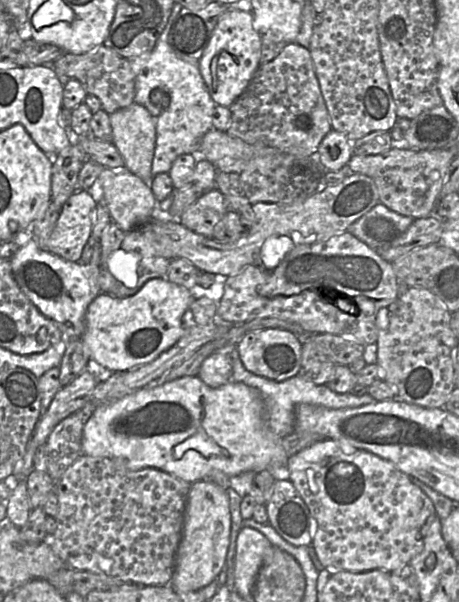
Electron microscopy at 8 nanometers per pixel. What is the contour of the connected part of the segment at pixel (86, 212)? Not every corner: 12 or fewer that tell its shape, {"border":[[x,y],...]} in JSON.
{"border":[[86,190],[60,210],[45,249],[78,263],[97,202]]}

